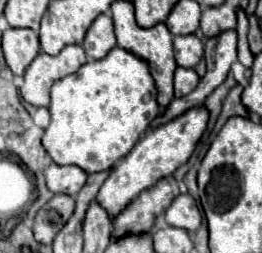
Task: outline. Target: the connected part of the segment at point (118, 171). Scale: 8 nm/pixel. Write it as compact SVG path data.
M205 105L193 107L189 111L185 111L183 115L179 115L177 119L159 125L151 131L147 131L133 147L133 151L129 151L129 155L125 155L111 171L111 175L105 179L105 183L101 185L99 193L97 193L97 201L107 209L109 217L113 219L117 213L121 213L143 189L155 185L159 179L169 177L175 173L175 169L183 163L189 161L189 157L195 151L195 145L199 143L201 135L207 129L207 121L209 121L209 111L205 111Z

